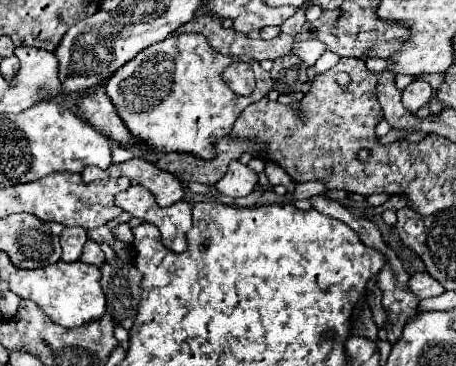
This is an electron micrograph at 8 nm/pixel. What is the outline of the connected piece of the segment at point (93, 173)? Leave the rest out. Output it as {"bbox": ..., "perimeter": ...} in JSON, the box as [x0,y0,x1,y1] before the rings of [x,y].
{"bbox":[81,158,183,206],"perimeter":[[[133,158],[123,164],[111,164],[111,168],[101,170],[101,172],[97,166],[87,166],[81,172],[81,178],[85,182],[95,182],[99,178],[119,178],[119,176],[129,178],[131,184],[145,186],[155,196],[159,206],[171,206],[183,198],[181,182],[173,174],[159,170],[147,160]]]}

